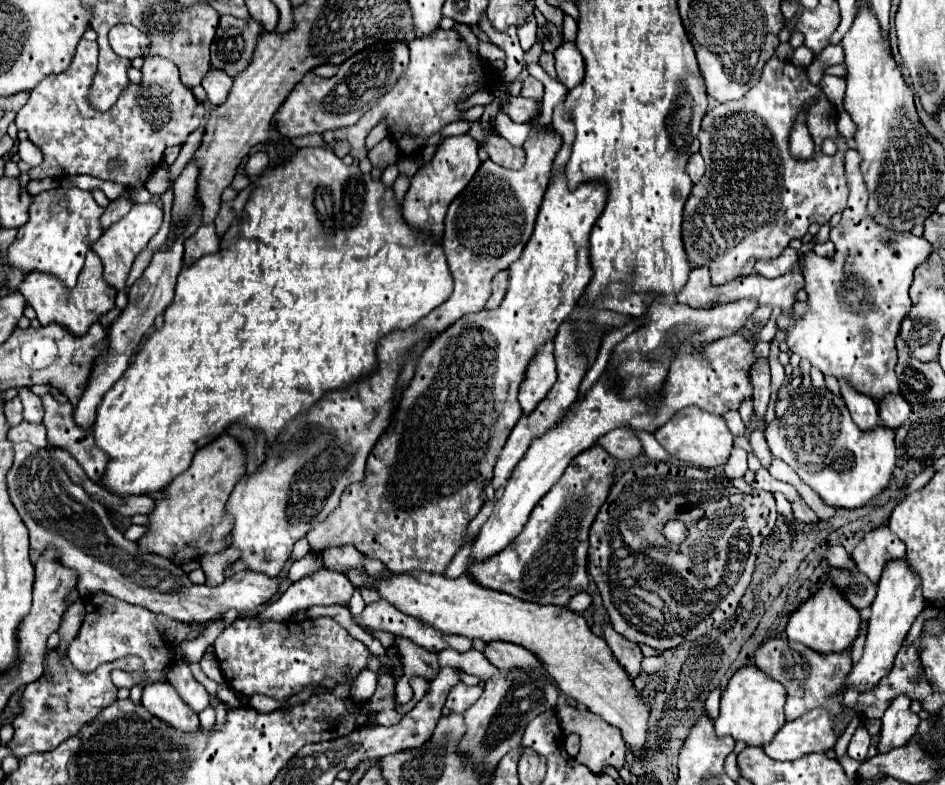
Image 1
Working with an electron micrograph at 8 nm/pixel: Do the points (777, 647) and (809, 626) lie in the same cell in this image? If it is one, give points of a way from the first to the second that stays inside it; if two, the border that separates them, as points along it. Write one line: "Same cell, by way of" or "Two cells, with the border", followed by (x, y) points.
Two cells, with the border (785, 636), (790, 640), (809, 646), (812, 650), (820, 652), (820, 654), (843, 652), (852, 645)

